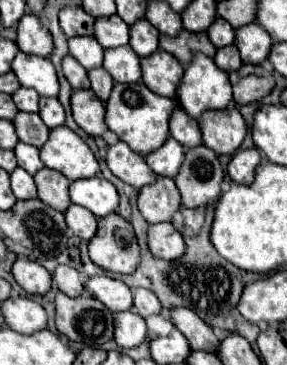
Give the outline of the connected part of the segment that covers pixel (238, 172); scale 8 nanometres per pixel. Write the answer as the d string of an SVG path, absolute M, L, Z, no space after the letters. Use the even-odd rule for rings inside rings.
M242 149L238 151L230 165L228 165L228 175L234 183L240 183L240 185L246 185L246 183L252 183L254 181L254 173L256 173L256 167L260 165L262 157L258 153L258 149Z

